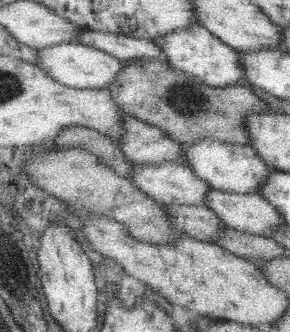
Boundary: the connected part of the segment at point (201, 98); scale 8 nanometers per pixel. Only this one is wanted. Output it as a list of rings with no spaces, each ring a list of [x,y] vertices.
[[[159,55],[156,58],[131,59],[126,64],[115,82],[109,87],[112,90],[114,101],[120,104],[127,115],[137,117],[170,132],[174,136],[174,140],[179,143],[190,146],[199,139],[209,138],[223,143],[249,144],[250,134],[246,128],[248,114],[270,112],[270,109],[267,109],[267,102],[259,98],[257,93],[255,94],[253,87],[244,84],[244,88],[231,88],[231,98],[227,98],[227,90],[219,90],[220,86],[208,85],[189,73],[177,70],[168,65],[165,59]]]

